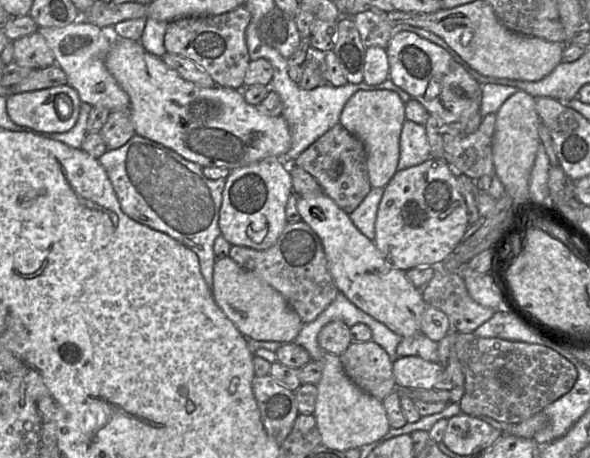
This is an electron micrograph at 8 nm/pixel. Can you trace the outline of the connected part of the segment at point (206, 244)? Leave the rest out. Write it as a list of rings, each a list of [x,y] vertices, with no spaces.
[[[136,134],[120,148],[108,149],[98,161],[107,172],[122,211],[190,248],[198,256],[200,271],[212,291],[216,261],[213,246],[221,235],[219,216],[226,178],[208,179],[200,165]]]

